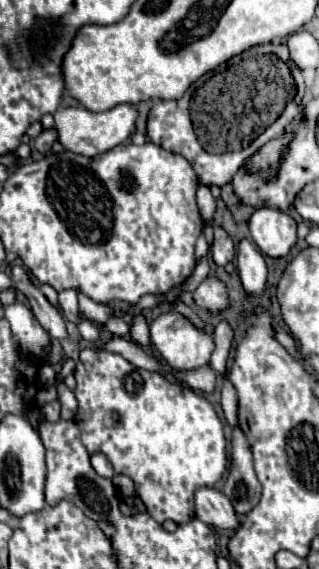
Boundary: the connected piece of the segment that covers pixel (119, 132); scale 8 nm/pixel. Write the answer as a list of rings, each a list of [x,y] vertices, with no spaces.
[[[116,105],[110,111],[104,113],[94,113],[84,107],[66,107],[56,111],[56,129],[58,129],[58,141],[72,153],[80,153],[86,157],[96,157],[102,155],[116,145],[124,143],[130,139],[134,133],[134,125],[138,119],[138,111],[134,105]]]

